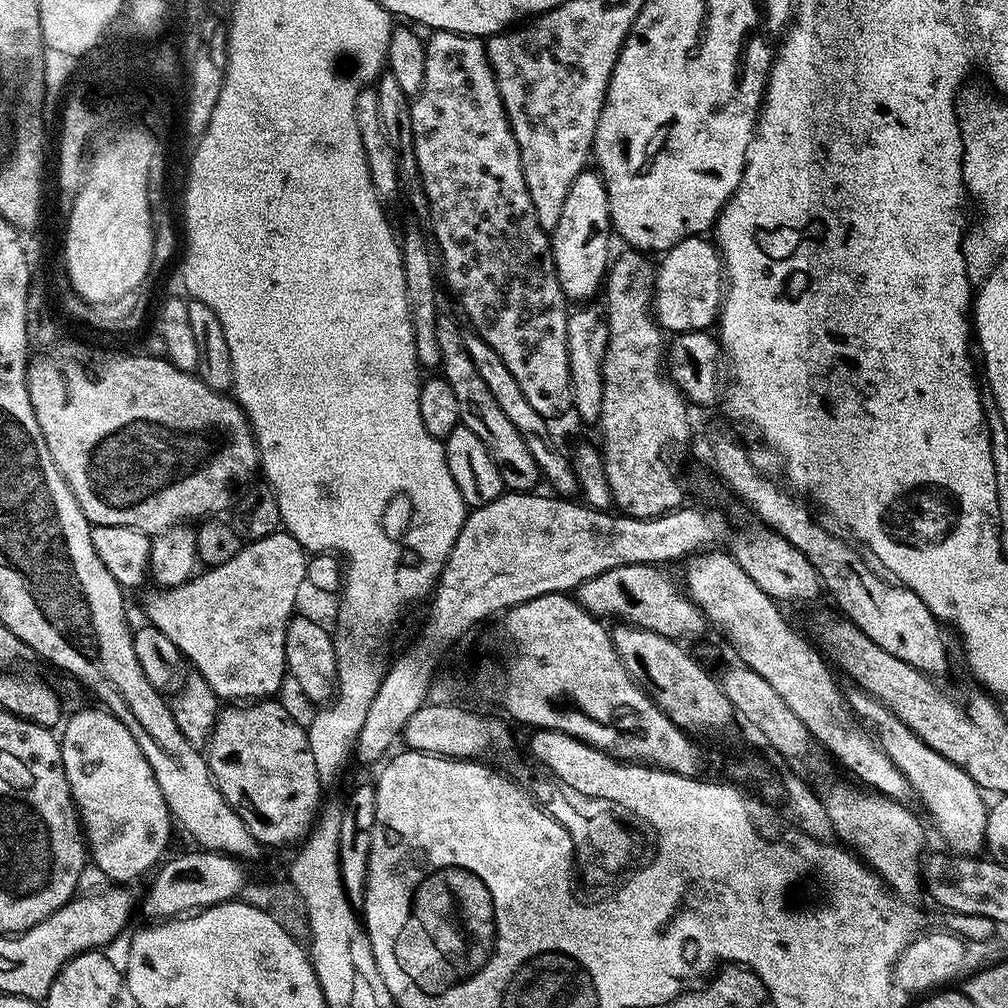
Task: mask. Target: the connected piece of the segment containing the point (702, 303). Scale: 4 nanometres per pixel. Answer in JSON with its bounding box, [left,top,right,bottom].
[652,235,726,333]

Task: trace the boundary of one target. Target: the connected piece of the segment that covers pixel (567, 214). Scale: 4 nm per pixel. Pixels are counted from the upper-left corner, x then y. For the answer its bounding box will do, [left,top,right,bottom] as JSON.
[550,170,613,302]

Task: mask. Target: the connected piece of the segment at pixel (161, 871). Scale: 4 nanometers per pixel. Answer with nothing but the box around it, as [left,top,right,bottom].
[144,851,245,921]

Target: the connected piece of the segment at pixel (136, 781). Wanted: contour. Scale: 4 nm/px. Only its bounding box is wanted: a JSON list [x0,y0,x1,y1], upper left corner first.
[58,707,174,882]

